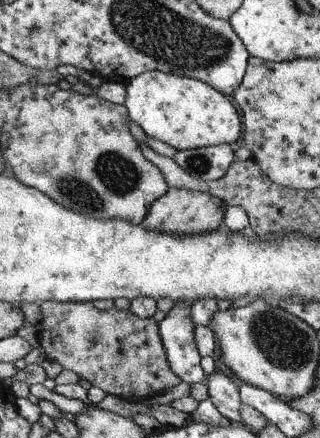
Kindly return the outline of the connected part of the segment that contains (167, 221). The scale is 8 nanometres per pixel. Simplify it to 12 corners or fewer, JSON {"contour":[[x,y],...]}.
{"contour":[[168,188],[139,226],[195,236],[222,227],[219,198]]}

